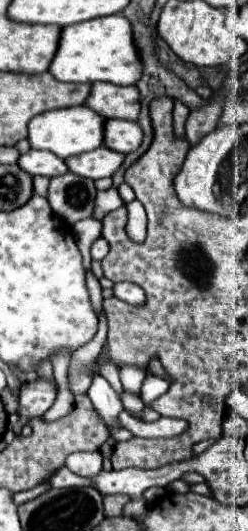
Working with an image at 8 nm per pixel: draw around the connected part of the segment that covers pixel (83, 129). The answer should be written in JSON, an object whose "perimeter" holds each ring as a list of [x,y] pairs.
{"perimeter":[[[85,105],[79,107],[67,107],[67,109],[57,109],[57,111],[45,111],[29,121],[29,143],[31,149],[45,149],[55,153],[61,159],[67,159],[71,155],[79,155],[85,151],[93,151],[101,147],[103,143],[103,123],[105,119],[91,111]]]}

